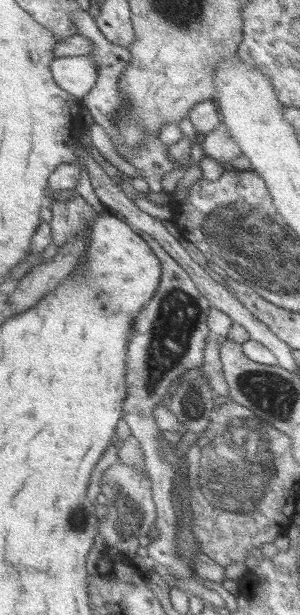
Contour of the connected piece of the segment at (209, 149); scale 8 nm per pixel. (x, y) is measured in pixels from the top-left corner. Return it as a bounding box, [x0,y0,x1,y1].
[200,122,242,165]

